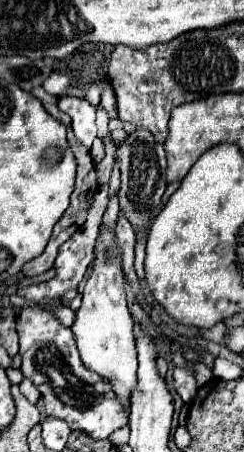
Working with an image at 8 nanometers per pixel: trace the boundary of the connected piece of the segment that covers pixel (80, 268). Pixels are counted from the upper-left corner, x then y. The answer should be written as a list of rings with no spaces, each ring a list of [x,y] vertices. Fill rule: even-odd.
[[[102,185],[96,195],[94,195],[94,201],[92,201],[92,207],[90,207],[90,213],[88,213],[88,219],[86,223],[82,225],[82,229],[78,229],[58,251],[58,257],[56,257],[56,263],[54,263],[54,269],[56,269],[56,275],[54,279],[46,281],[46,283],[38,283],[38,285],[30,285],[30,287],[20,287],[18,289],[18,295],[26,297],[28,301],[32,303],[42,303],[46,299],[54,299],[54,297],[62,297],[64,291],[68,289],[76,289],[78,283],[82,281],[90,261],[94,259],[94,243],[96,243],[96,237],[98,237],[98,227],[100,227],[100,221],[102,221],[102,213],[106,211],[106,205],[108,205],[108,185]]]

